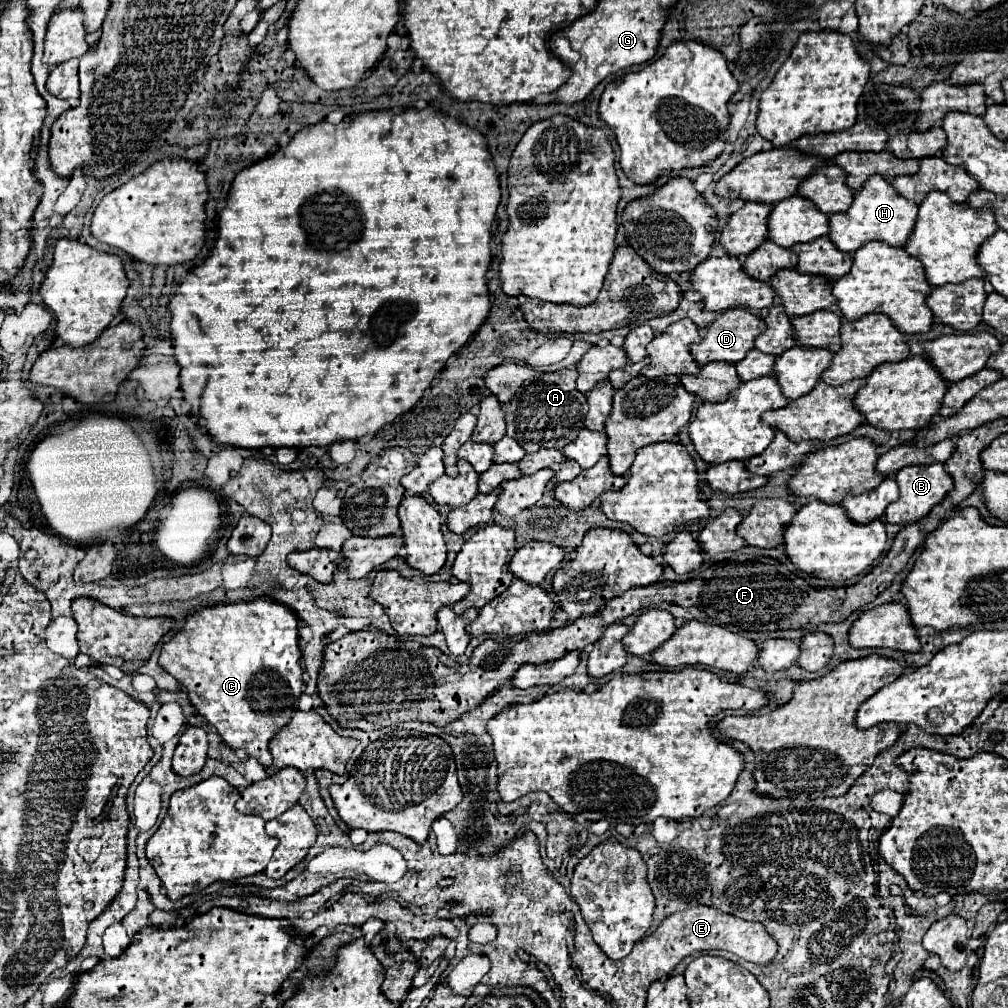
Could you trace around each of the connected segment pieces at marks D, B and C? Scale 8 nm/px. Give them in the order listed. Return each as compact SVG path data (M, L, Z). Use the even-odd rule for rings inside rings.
M742 308L726 310L726 312L718 314L716 320L710 326L706 326L706 334L702 336L700 342L690 344L690 352L692 352L694 360L700 362L700 364L708 364L708 362L714 362L714 360L736 364L746 356L746 352L750 352L754 348L756 336L762 334L764 330L766 330L766 324L756 314L742 310Z
M938 462L930 464L930 466L906 466L896 472L894 480L900 488L900 498L886 508L886 522L898 524L898 526L914 524L918 520L922 520L924 516L928 516L932 506L940 504L944 500L946 492L952 488L952 478L944 474L942 464L938 464Z
M256 598L252 602L216 604L188 614L184 628L162 646L160 666L186 688L190 704L218 730L230 748L246 750L248 756L258 758L258 762L268 768L272 764L268 742L282 726L286 726L286 722L290 722L302 694L304 682L302 668L298 666L300 658L296 614L280 602Z

